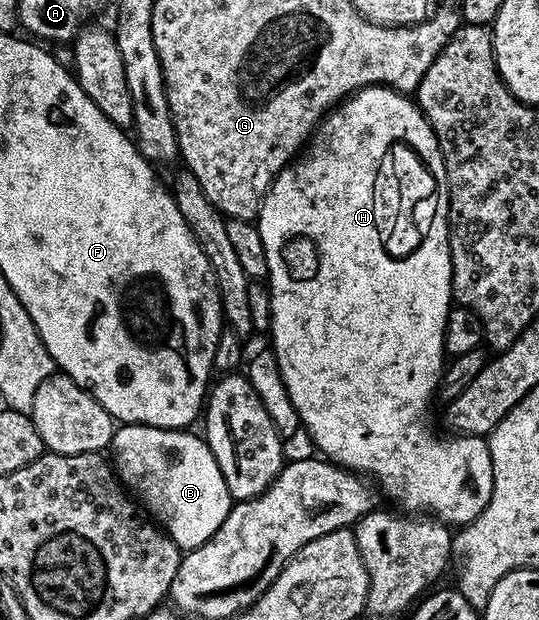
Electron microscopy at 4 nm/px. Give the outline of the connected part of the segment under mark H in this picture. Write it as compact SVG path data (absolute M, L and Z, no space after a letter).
M376 86L374 88L360 88L358 92L347 97L334 110L324 115L317 131L312 135L309 141L310 147L315 147L312 152L304 151L294 162L282 168L279 176L272 182L271 189L263 198L263 204L259 208L257 217L257 227L261 234L261 242L265 246L265 258L269 258L269 291L271 293L271 326L269 337L271 336L270 347L273 349L277 366L280 370L280 376L283 379L285 390L292 400L293 406L299 415L301 427L308 432L314 447L326 459L333 464L338 464L340 468L348 468L351 472L358 472L364 477L376 480L374 483L407 514L426 514L428 517L441 520L448 526L466 526L472 524L480 514L485 510L489 498L493 494L493 458L489 454L489 446L486 439L482 436L461 436L458 434L449 434L444 439L441 436L435 436L435 432L427 423L431 420L431 400L436 395L436 388L439 385L439 379L443 374L445 367L445 353L443 350L443 331L447 325L447 316L453 307L453 297L451 294L451 247L447 241L447 207L449 198L447 197L447 175L445 174L445 162L439 149L437 138L429 126L429 122L423 117L423 111L419 109L418 103L410 95L402 92L394 92L391 88Z

